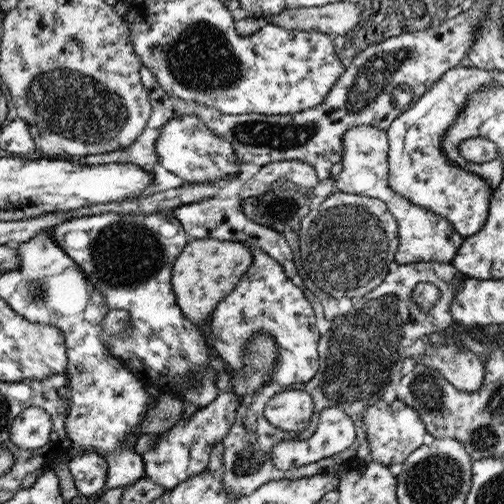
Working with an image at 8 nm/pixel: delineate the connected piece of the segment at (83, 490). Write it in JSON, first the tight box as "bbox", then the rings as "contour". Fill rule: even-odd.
{"bbox":[69,451,108,497],"contour":[[[86,451],[69,462],[74,484],[82,496],[92,497],[106,486],[108,469],[105,457]]]}

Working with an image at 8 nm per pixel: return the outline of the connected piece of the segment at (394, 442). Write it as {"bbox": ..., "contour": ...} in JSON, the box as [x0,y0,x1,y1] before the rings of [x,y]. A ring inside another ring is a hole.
{"bbox":[361,399,427,466],"contour":[[[382,399],[378,403],[374,403],[364,411],[361,423],[369,436],[370,459],[374,459],[384,466],[403,464],[414,450],[423,445],[424,436],[427,433],[424,421],[420,418],[418,411],[413,410],[399,399],[390,405]]]}

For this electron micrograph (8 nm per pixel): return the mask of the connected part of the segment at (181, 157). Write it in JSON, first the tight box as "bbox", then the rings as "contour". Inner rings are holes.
{"bbox":[155,115,241,183],"contour":[[[186,115],[170,119],[163,127],[155,142],[157,160],[171,172],[180,176],[185,183],[213,182],[224,178],[227,174],[240,174],[241,162],[234,154],[234,147],[226,139],[215,135],[194,115]]]}

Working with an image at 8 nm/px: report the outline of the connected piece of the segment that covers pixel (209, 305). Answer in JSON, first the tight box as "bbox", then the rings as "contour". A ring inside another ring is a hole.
{"bbox":[172,238,252,325],"contour":[[[198,238],[187,243],[177,256],[172,272],[172,291],[180,311],[191,324],[200,325],[216,310],[216,306],[229,296],[246,276],[252,264],[248,245],[211,238]]]}

